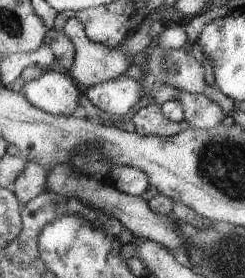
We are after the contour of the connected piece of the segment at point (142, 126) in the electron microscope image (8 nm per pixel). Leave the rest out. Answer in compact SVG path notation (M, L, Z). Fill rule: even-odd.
M151 104L139 109L133 119L135 132L143 137L155 135L157 137L175 136L181 132L183 125L169 121L161 113L161 104Z

